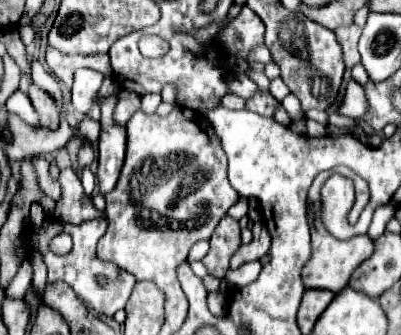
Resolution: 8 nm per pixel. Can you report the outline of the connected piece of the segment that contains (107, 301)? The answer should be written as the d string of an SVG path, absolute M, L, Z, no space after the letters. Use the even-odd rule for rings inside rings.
M45 218L45 224L35 230L29 232L29 244L39 244L41 252L43 252L43 260L49 268L49 282L57 282L63 280L67 282L75 294L93 310L97 310L103 316L113 316L117 310L125 308L129 294L135 286L135 276L131 276L129 272L123 272L119 266L111 264L111 262L101 262L95 254L95 246L99 242L99 238L105 234L107 228L107 220L105 218L95 218L95 220L85 220L83 224L65 224L65 222L57 222L55 218ZM67 232L73 238L73 250L67 256L59 256L51 250L49 242L53 236Z

